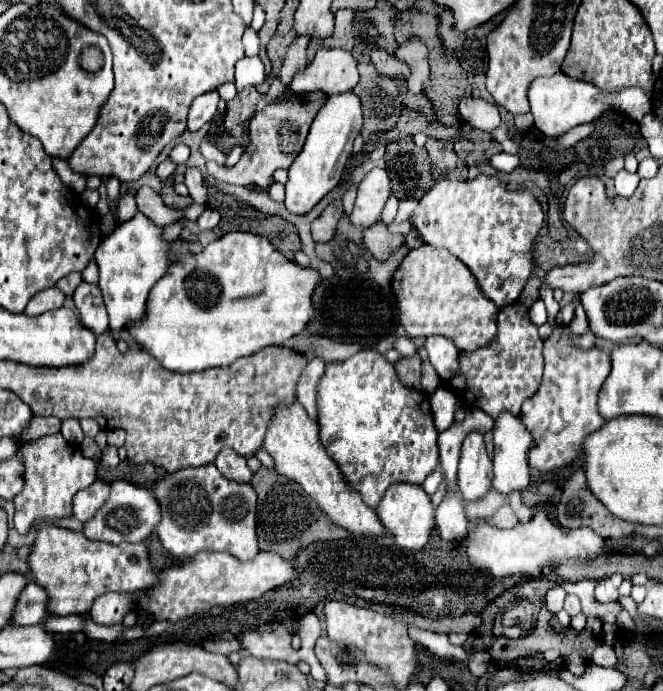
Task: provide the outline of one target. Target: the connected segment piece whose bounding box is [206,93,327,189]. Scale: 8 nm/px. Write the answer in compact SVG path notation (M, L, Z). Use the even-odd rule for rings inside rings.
M305 93L305 95L291 97L289 101L279 99L275 103L269 103L263 111L257 111L253 115L253 119L249 121L249 135L251 135L249 147L253 149L253 157L251 159L241 157L237 165L229 168L221 167L214 161L208 161L206 163L208 173L217 181L229 185L259 185L259 187L267 189L271 183L273 171L289 169L289 165L299 155L299 151L305 143L309 125L325 101L327 101L325 93Z

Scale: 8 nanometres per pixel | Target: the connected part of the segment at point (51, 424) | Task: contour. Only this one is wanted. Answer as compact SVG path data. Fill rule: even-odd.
M33 417L27 433L19 439L19 443L33 441L33 439L39 439L39 437L45 437L45 435L53 435L53 433L59 433L59 431L61 431L61 419L55 419L55 417Z

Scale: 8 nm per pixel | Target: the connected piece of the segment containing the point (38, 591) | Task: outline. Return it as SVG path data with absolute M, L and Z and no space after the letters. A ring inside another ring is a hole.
M29 581L25 593L21 593L17 601L17 613L13 615L13 625L37 625L49 615L51 613L47 607L45 587Z

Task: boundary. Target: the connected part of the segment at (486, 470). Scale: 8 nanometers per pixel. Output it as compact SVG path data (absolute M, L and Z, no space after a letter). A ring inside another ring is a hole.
M473 431L465 437L459 461L459 489L463 499L479 501L493 489L493 465L487 457L483 435Z

